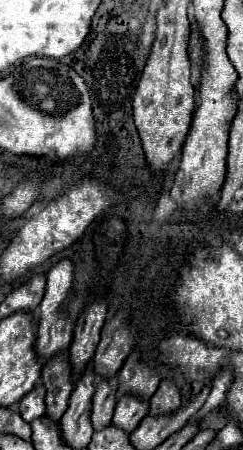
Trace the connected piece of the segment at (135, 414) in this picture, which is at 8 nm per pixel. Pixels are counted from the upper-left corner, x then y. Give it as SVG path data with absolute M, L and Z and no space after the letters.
M122 397L112 415L112 425L118 429L124 429L126 433L132 433L136 425L142 421L142 417L148 415L148 403L138 397Z

